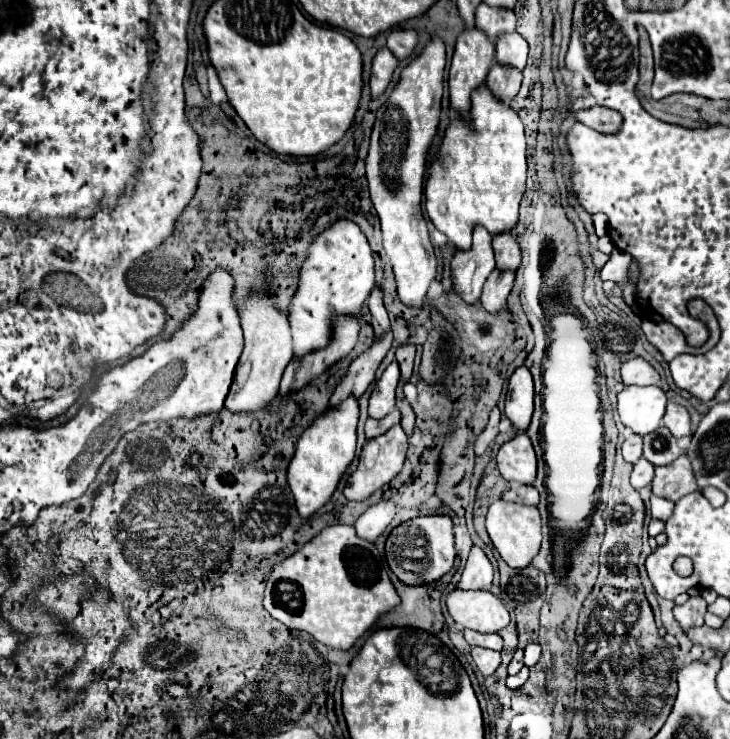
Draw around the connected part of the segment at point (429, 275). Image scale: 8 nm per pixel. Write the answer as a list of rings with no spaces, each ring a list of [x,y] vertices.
[[[433,38],[421,56],[401,72],[401,80],[391,92],[387,104],[379,108],[371,132],[371,146],[365,160],[369,192],[381,220],[383,248],[389,256],[397,280],[397,292],[405,306],[421,310],[431,282],[437,274],[437,258],[429,240],[427,222],[421,212],[423,182],[427,170],[427,152],[439,126],[441,96],[445,72],[445,46]]]

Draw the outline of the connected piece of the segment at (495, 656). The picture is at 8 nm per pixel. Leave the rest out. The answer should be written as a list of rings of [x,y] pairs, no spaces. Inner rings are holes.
[[[475,646],[475,648],[471,650],[471,656],[473,656],[479,672],[481,672],[485,678],[491,676],[491,674],[497,670],[497,666],[501,664],[501,654],[495,652],[495,650],[489,650],[489,648],[479,648],[479,646]]]

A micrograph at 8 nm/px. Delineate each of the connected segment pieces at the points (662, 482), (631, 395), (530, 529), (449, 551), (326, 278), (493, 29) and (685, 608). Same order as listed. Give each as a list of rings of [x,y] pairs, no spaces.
[[[683,454],[673,464],[655,468],[655,478],[651,482],[651,488],[655,496],[661,496],[671,502],[677,502],[685,494],[697,490],[687,456]]]
[[[629,386],[617,396],[617,412],[625,426],[645,436],[661,424],[667,396],[659,386]]]
[[[497,500],[489,506],[489,512],[487,512],[487,532],[489,532],[493,546],[497,548],[501,558],[511,568],[525,568],[537,556],[539,546],[541,546],[541,516],[539,516],[539,510],[535,506]]]
[[[421,516],[399,524],[387,538],[385,556],[391,572],[409,586],[429,584],[445,576],[455,562],[453,522],[449,516]]]
[[[351,220],[329,226],[323,236],[313,240],[313,248],[309,248],[307,260],[299,272],[299,288],[289,304],[293,358],[301,360],[309,352],[327,348],[333,340],[337,316],[355,316],[361,320],[363,306],[375,286],[373,250],[361,228],[351,224]]]
[[[479,4],[475,12],[477,30],[485,32],[491,42],[495,42],[501,34],[515,32],[515,14],[505,12],[503,8],[489,8],[487,4]]]
[[[691,596],[683,606],[675,606],[673,614],[683,632],[689,632],[695,626],[703,626],[703,616],[707,612],[707,602],[703,596]]]

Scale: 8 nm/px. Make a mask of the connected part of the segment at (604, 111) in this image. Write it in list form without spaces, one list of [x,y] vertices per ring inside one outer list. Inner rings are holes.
[[[593,106],[589,110],[579,110],[577,120],[603,134],[615,134],[623,124],[623,116],[617,110],[611,110],[605,106]]]

